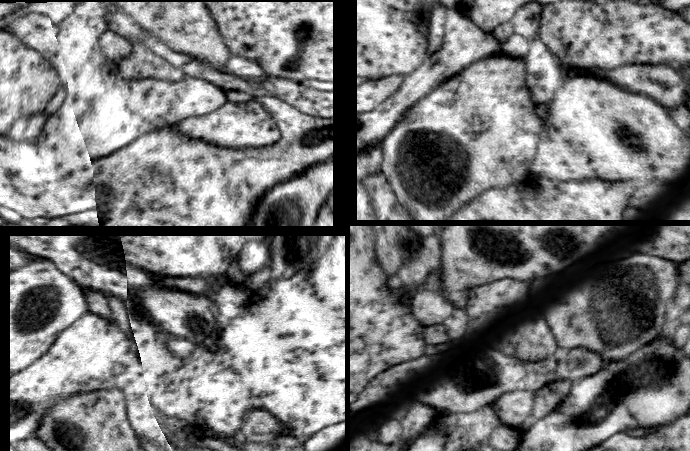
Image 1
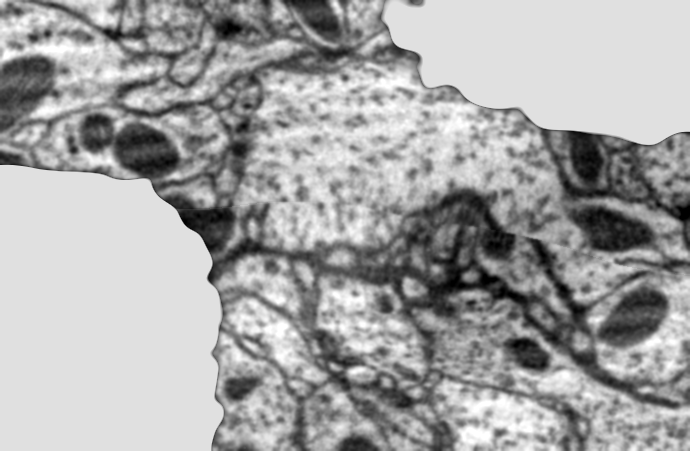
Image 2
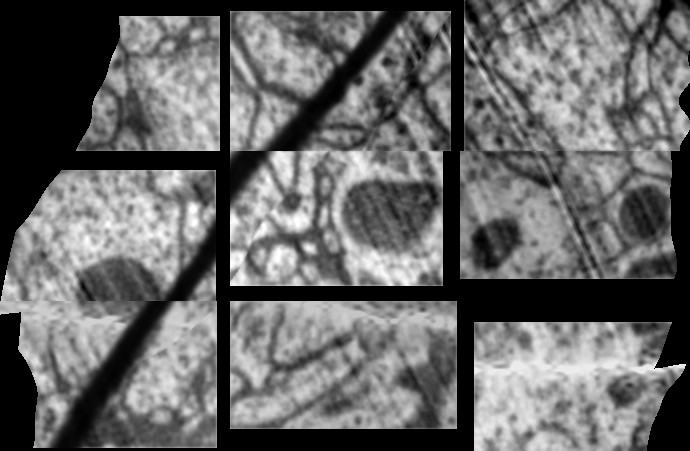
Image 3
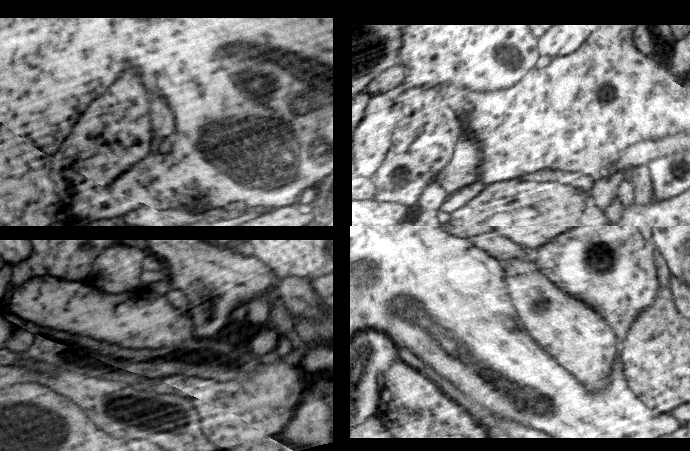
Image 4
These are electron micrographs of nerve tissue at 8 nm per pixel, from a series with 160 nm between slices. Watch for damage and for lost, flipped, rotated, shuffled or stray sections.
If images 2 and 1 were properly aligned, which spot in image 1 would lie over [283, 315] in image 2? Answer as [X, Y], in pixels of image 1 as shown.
[318, 120]

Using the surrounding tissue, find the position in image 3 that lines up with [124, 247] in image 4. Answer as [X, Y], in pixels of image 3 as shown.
[260, 367]

